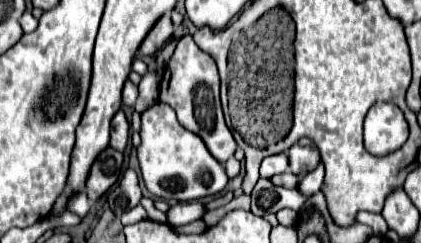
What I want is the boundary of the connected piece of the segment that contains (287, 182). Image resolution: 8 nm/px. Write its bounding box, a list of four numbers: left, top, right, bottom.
[270,171,298,189]

